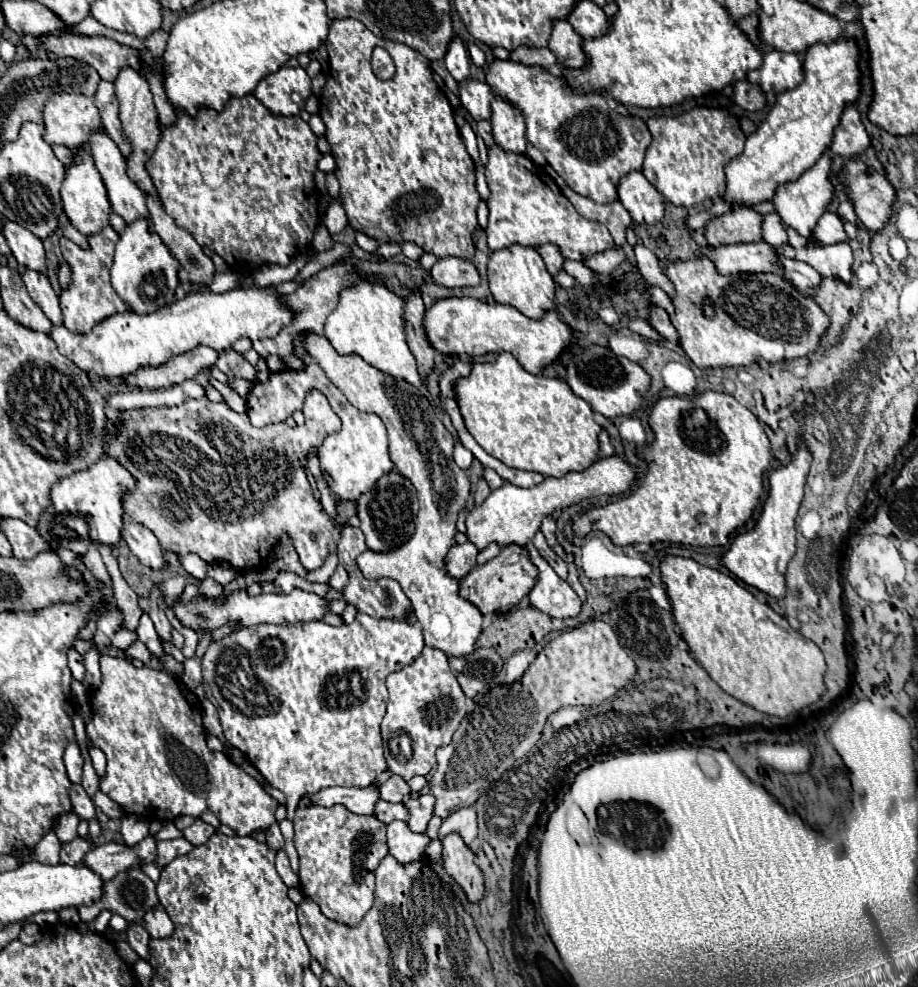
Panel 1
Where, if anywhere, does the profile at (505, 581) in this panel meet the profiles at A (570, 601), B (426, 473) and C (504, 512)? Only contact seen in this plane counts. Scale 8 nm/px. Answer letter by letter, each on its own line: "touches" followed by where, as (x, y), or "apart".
A: touches (535, 565)
B: touches (468, 599)
C: touches (514, 544)

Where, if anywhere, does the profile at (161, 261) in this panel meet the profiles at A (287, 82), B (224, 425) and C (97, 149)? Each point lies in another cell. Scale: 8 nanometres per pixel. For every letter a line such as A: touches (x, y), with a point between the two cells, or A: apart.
A: apart
B: apart
C: touches (138, 219)

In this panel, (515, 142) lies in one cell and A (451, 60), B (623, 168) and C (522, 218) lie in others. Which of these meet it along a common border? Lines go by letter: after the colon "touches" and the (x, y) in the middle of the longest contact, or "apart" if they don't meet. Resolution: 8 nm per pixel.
A: apart
B: touches (519, 109)
C: touches (509, 152)

